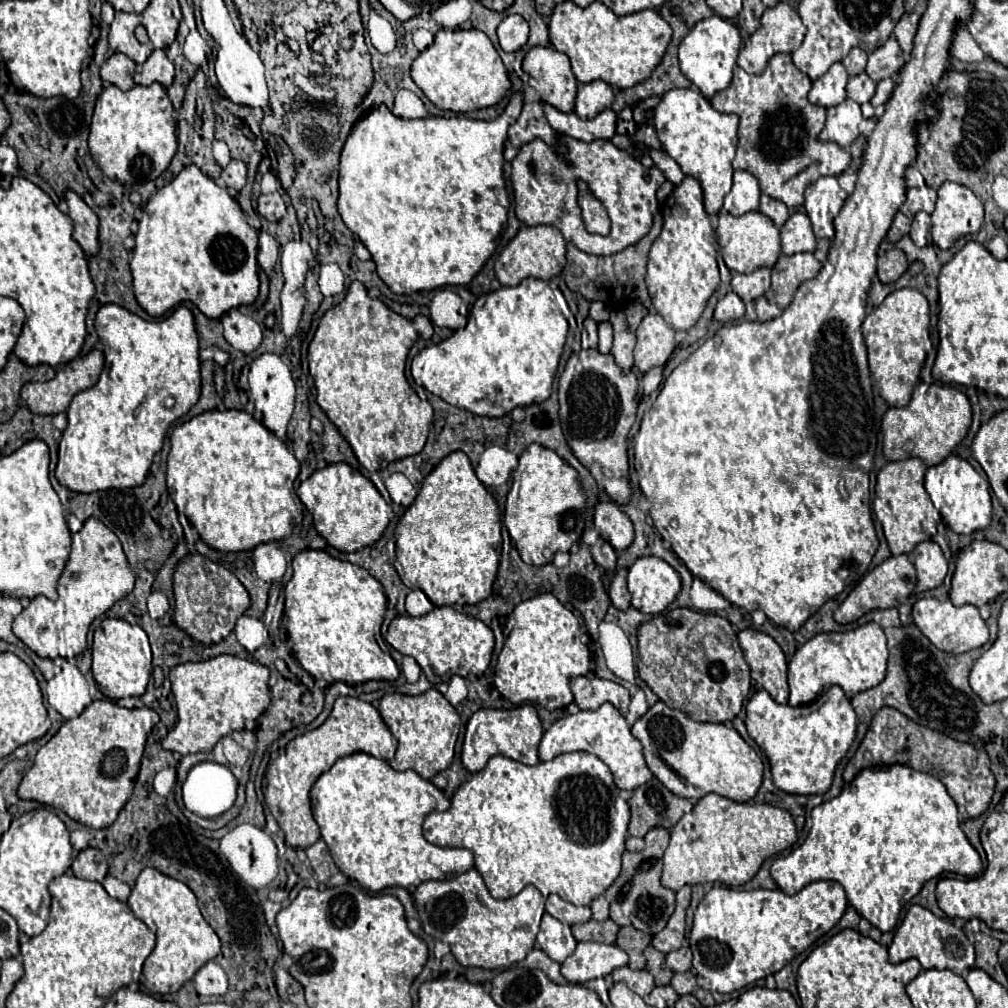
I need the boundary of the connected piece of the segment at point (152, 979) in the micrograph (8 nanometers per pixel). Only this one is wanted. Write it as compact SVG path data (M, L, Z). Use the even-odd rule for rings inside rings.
M143 869L127 901L129 909L145 924L154 924L156 945L143 963L145 987L159 995L175 993L183 983L193 979L199 967L215 959L221 951L221 941L211 925L203 919L195 893L181 881L163 875L157 869Z

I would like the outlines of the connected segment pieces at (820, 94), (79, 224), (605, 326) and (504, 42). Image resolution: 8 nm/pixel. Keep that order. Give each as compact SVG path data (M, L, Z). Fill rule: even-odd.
M841 63L831 65L823 77L813 81L813 87L809 91L809 101L813 105L821 105L821 107L839 105L847 97L847 91L845 91L847 79L849 79L849 75Z
M69 191L65 195L65 201L69 205L69 217L75 223L73 239L81 245L81 249L85 251L87 257L97 255L99 247L101 247L99 245L99 219L97 219L97 215L73 191Z
M603 321L603 323L599 323L599 351L609 353L611 343L613 343L613 329L611 329L611 323L609 323L609 321Z
M509 15L499 23L497 35L503 51L517 51L527 43L529 25L521 15Z

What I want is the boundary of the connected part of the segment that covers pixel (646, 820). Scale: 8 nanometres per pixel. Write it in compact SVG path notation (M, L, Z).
M653 777L633 791L629 807L629 835L645 837L653 827L673 829L677 821L691 811L693 805L683 797L675 797L671 791L667 791L667 787L663 787L663 783L659 783L659 779Z

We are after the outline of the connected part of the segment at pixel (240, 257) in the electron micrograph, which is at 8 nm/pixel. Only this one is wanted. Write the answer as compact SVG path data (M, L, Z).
M185 167L171 183L157 189L143 209L135 247L131 255L131 273L137 303L151 315L161 317L171 307L191 301L209 319L221 319L239 305L251 305L259 295L259 263L257 263L257 231L247 223L239 203L221 189L199 167Z

